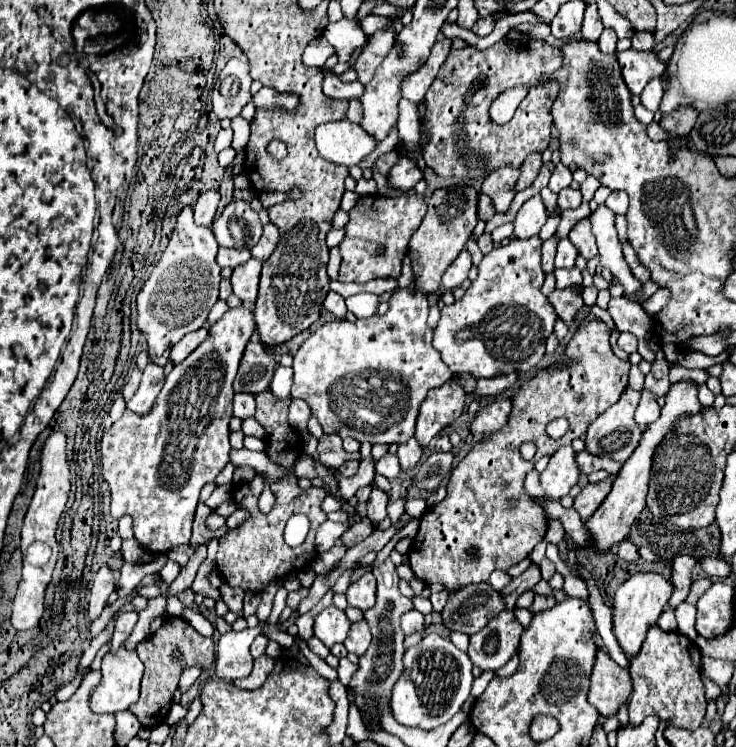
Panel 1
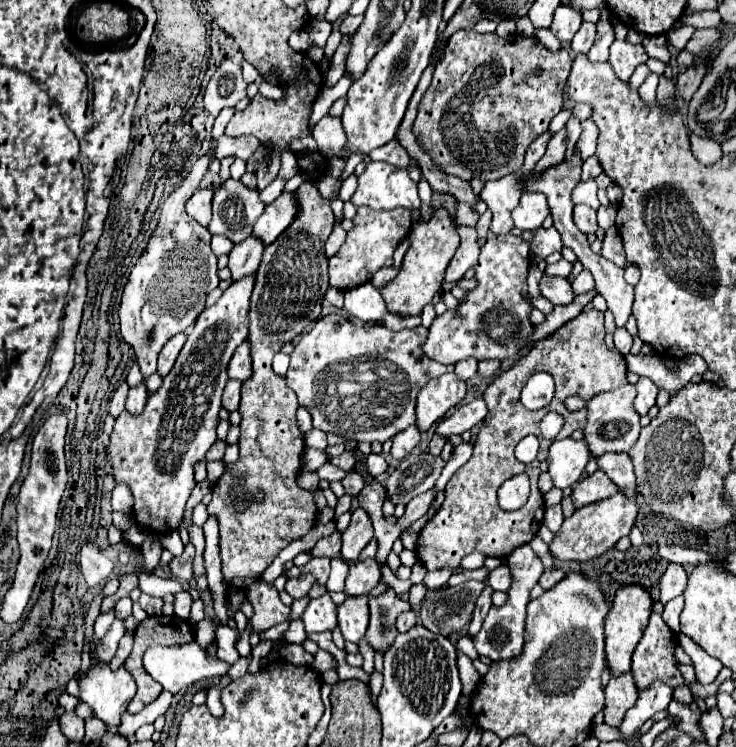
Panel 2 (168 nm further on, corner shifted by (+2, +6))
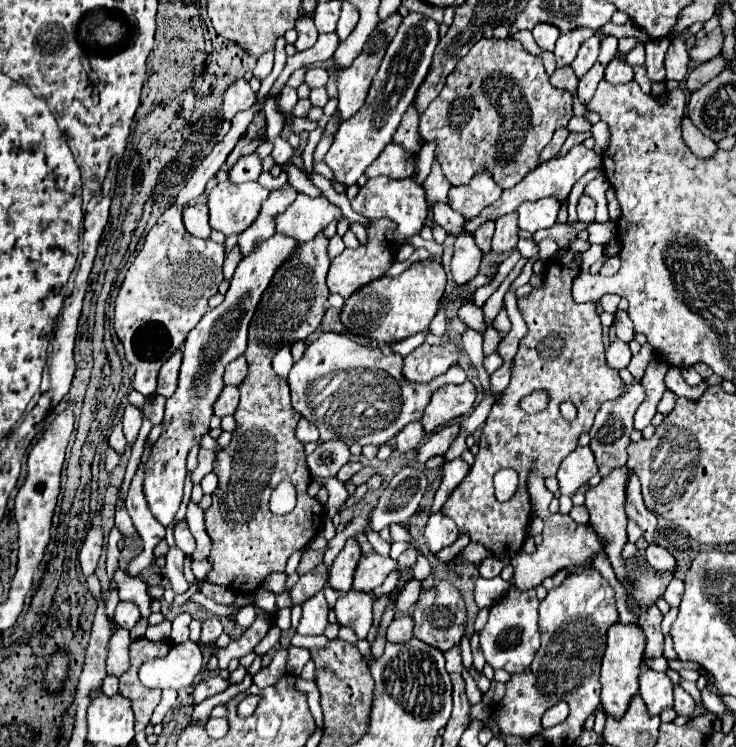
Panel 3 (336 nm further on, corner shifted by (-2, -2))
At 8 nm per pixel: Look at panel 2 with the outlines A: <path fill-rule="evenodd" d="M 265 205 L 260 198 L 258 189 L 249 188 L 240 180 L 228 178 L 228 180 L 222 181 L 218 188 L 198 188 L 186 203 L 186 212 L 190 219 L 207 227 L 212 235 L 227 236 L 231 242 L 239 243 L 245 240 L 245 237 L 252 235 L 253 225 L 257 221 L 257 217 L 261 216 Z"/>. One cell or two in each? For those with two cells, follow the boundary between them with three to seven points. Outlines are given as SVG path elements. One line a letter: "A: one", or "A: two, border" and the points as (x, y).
A: two, border (214, 189), (211, 199), (211, 217), (206, 226)

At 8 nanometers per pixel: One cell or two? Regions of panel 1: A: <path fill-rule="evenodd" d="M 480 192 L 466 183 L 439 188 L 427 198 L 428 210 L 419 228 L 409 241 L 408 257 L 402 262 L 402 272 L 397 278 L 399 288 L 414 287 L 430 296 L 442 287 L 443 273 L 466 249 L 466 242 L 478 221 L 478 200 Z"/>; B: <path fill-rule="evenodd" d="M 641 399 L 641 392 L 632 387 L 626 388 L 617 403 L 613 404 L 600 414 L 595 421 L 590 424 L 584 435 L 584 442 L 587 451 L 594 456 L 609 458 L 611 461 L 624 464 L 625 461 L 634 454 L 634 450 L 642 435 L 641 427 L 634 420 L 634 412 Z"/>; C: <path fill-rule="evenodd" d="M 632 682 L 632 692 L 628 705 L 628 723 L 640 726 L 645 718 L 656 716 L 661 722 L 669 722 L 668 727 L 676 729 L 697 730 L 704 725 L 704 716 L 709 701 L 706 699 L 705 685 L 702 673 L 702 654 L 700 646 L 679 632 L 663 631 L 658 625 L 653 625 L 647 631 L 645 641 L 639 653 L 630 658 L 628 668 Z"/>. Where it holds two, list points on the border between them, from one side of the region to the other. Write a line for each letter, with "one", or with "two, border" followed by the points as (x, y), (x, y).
A: two, border (408, 257), (414, 275), (414, 286)
B: one
C: one

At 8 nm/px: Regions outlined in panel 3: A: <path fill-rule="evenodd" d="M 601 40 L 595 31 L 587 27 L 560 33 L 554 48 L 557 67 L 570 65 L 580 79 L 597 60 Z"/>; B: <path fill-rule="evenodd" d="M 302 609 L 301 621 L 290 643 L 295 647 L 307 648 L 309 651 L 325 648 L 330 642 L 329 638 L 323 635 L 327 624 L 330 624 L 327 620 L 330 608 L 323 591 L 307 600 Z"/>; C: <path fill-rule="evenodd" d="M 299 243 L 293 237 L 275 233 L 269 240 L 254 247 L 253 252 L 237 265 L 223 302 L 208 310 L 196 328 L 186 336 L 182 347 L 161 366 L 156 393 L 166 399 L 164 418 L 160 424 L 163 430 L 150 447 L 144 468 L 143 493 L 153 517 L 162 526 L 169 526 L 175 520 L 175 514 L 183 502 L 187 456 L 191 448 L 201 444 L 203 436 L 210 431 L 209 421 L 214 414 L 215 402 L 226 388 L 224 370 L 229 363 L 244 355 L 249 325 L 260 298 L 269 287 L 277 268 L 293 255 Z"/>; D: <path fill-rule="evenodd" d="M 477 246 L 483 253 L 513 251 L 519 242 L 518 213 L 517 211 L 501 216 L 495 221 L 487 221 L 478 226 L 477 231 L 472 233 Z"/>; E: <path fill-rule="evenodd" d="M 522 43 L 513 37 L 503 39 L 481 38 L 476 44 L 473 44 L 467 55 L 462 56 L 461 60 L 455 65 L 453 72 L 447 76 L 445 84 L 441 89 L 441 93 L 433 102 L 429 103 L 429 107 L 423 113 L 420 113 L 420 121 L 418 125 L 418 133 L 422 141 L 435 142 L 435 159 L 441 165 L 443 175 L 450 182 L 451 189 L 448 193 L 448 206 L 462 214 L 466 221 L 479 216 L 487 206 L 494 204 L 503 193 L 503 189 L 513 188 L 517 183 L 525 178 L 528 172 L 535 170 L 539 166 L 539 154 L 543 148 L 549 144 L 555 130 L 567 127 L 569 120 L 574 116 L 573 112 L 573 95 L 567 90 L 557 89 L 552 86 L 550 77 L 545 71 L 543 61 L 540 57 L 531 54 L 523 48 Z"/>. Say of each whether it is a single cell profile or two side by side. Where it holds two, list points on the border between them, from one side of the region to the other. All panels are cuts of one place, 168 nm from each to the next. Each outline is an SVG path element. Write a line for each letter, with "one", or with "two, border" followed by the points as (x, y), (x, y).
A: two, border (594, 35), (591, 35), (578, 48), (570, 65)
B: two, border (296, 633), (302, 635), (322, 635)
C: two, border (181, 348), (181, 362), (177, 374), (176, 388), (166, 399)
D: two, border (494, 221), (494, 231), (491, 238), (492, 250)
E: two, border (451, 185), (466, 183), (478, 171), (488, 171), (492, 179), (502, 189)

